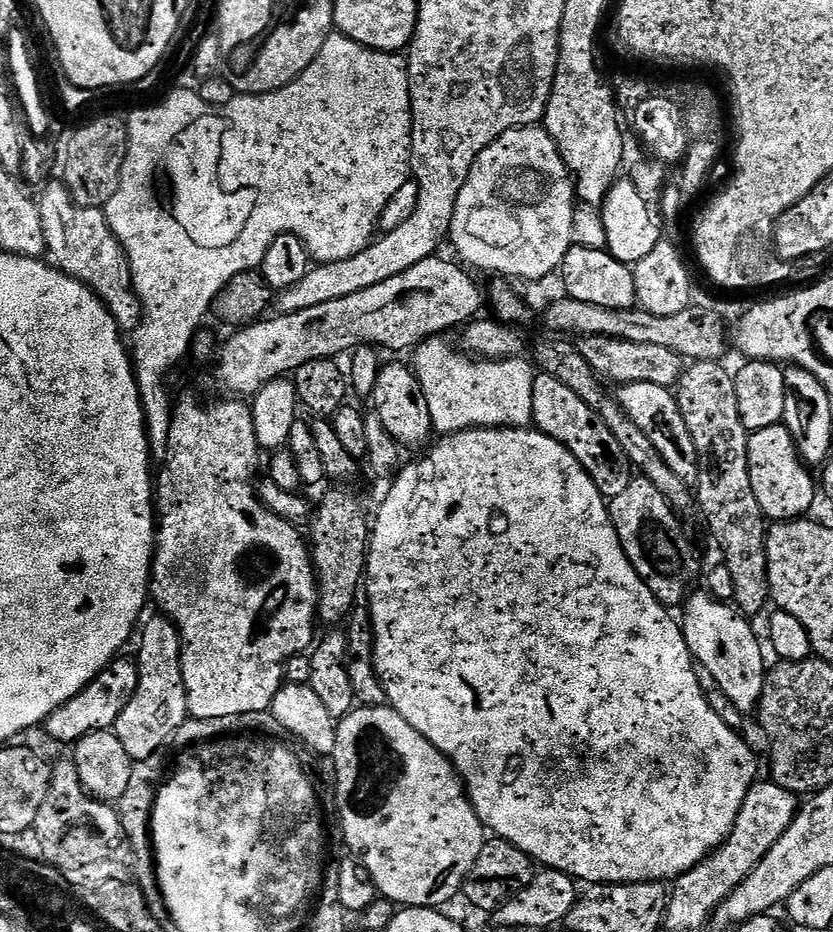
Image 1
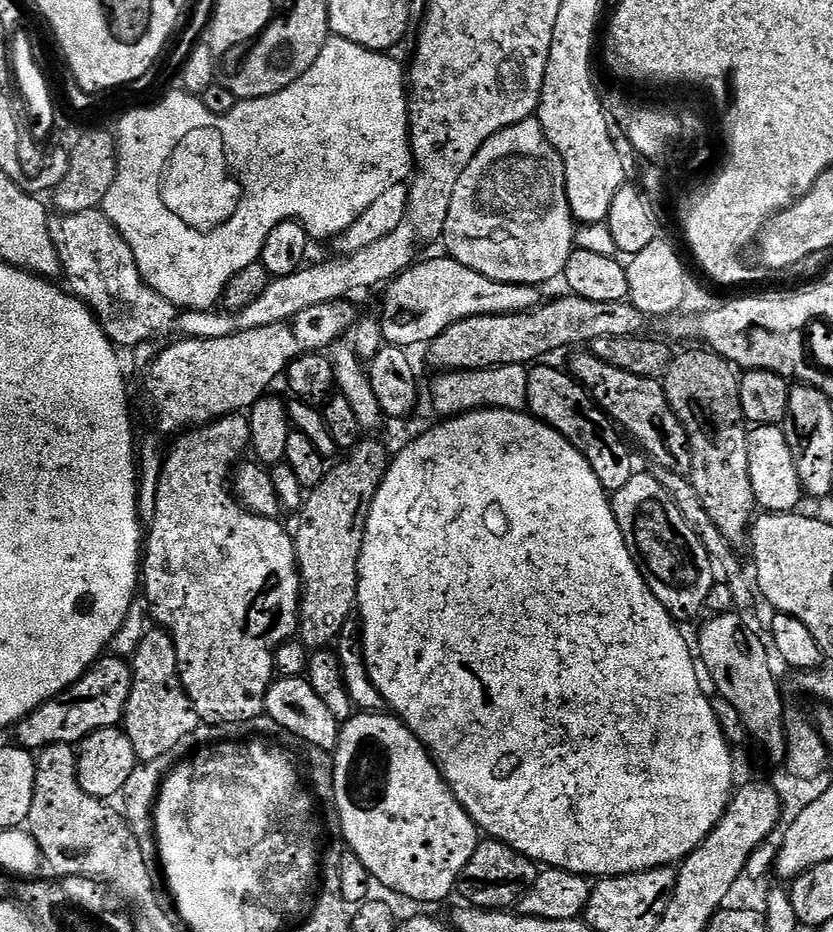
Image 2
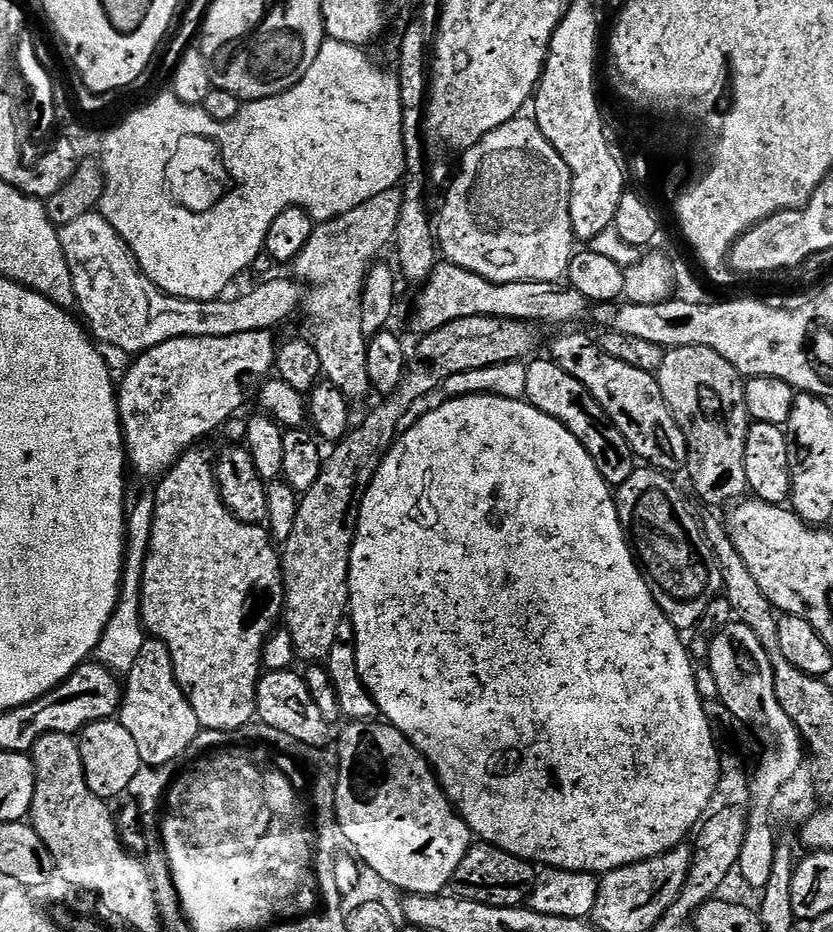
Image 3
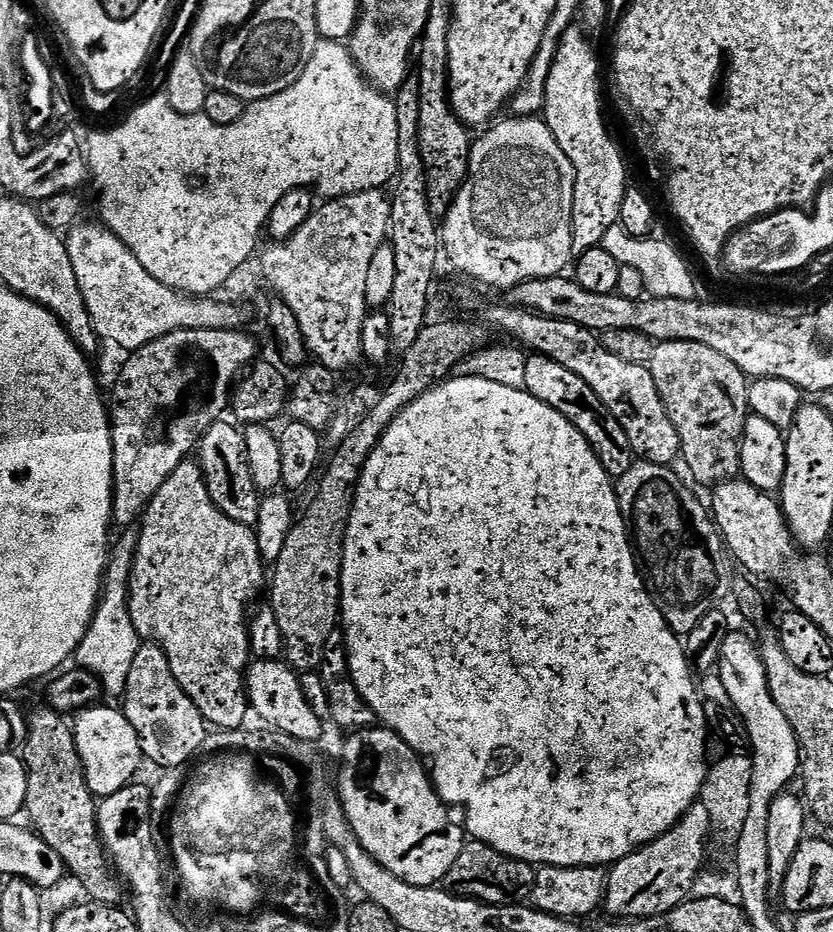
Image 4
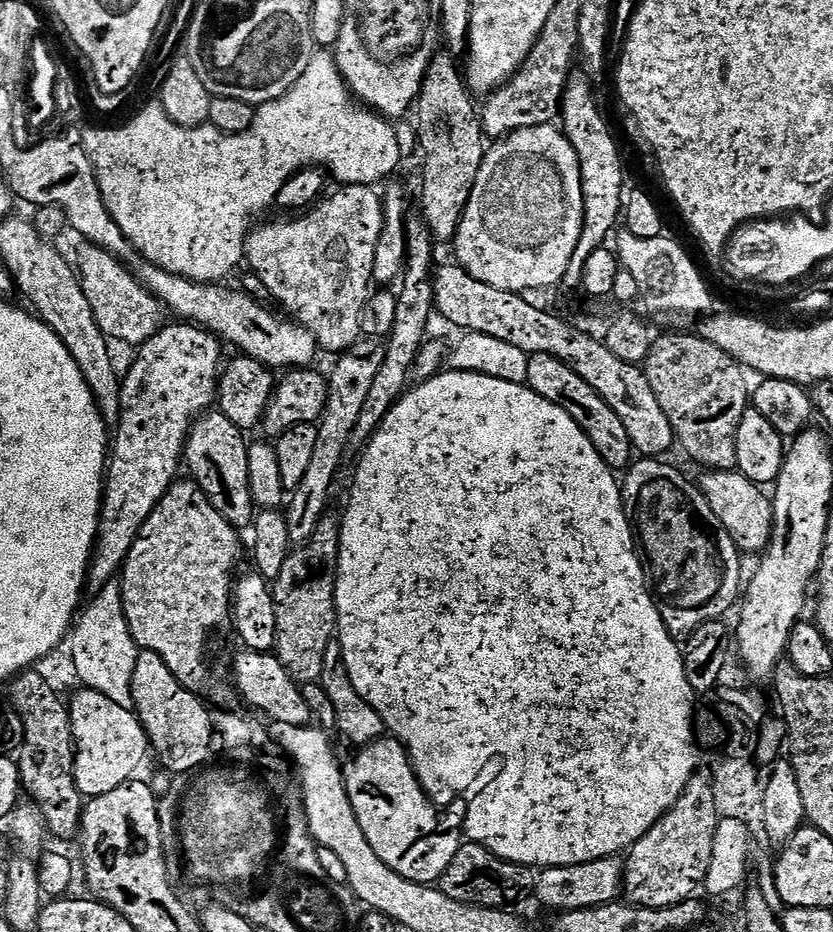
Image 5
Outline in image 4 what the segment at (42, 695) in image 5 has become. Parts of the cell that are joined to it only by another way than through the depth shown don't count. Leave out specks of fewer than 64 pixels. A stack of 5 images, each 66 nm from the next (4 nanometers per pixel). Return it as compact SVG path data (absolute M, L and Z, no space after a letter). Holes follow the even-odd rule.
M45 706L27 721L26 739L22 745L22 759L28 767L26 816L32 819L30 824L34 831L58 850L58 858L62 858L65 869L71 875L73 872L92 891L91 899L112 906L119 901L116 899L120 892L100 839L100 826L96 823L98 804L84 777L73 725L64 720L67 719L61 713Z

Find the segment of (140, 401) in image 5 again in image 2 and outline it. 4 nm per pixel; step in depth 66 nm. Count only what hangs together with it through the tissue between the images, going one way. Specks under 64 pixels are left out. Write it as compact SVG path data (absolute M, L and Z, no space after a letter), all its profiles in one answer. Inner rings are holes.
M333 302L322 306L310 306L310 310L302 310L302 314L298 314L286 322L278 322L274 326L262 326L258 330L235 332L226 338L214 338L213 340L180 338L177 344L172 344L169 348L161 347L157 351L156 357L152 359L152 363L146 368L148 396L152 399L152 408L156 411L157 422L160 423L161 430L159 429L159 431L176 434L189 426L203 426L219 420L221 416L231 416L251 410L271 389L268 387L279 376L281 379L287 373L289 366L296 359L300 356L323 353L325 350L331 349L337 343L335 340L339 336L347 337L349 335L350 329L353 327L351 324L352 308L348 302Z

